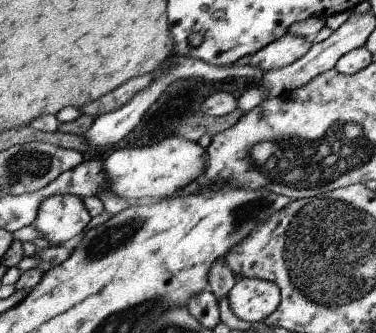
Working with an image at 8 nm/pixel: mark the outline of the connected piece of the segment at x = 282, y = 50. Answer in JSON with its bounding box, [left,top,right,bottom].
[248,33,310,72]

